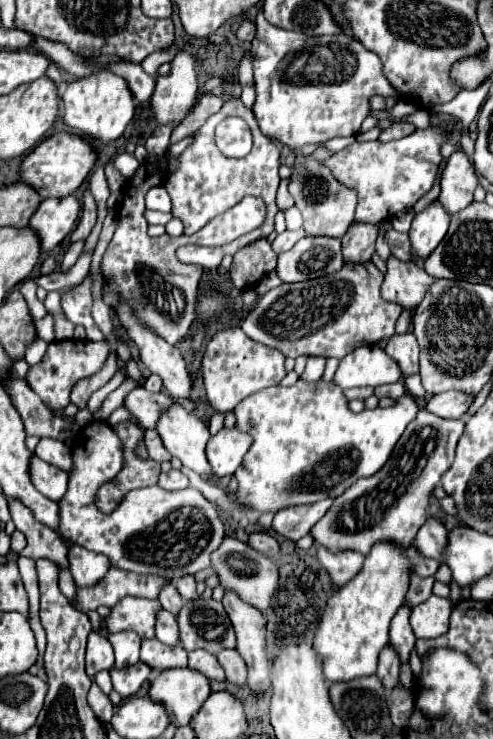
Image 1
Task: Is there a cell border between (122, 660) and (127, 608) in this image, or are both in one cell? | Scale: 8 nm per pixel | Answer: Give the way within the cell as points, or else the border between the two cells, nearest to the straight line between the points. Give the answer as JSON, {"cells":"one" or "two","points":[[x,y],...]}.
{"cells":"two","points":[[109,634],[121,633],[122,631],[131,631],[137,633],[141,637],[141,639]]}

